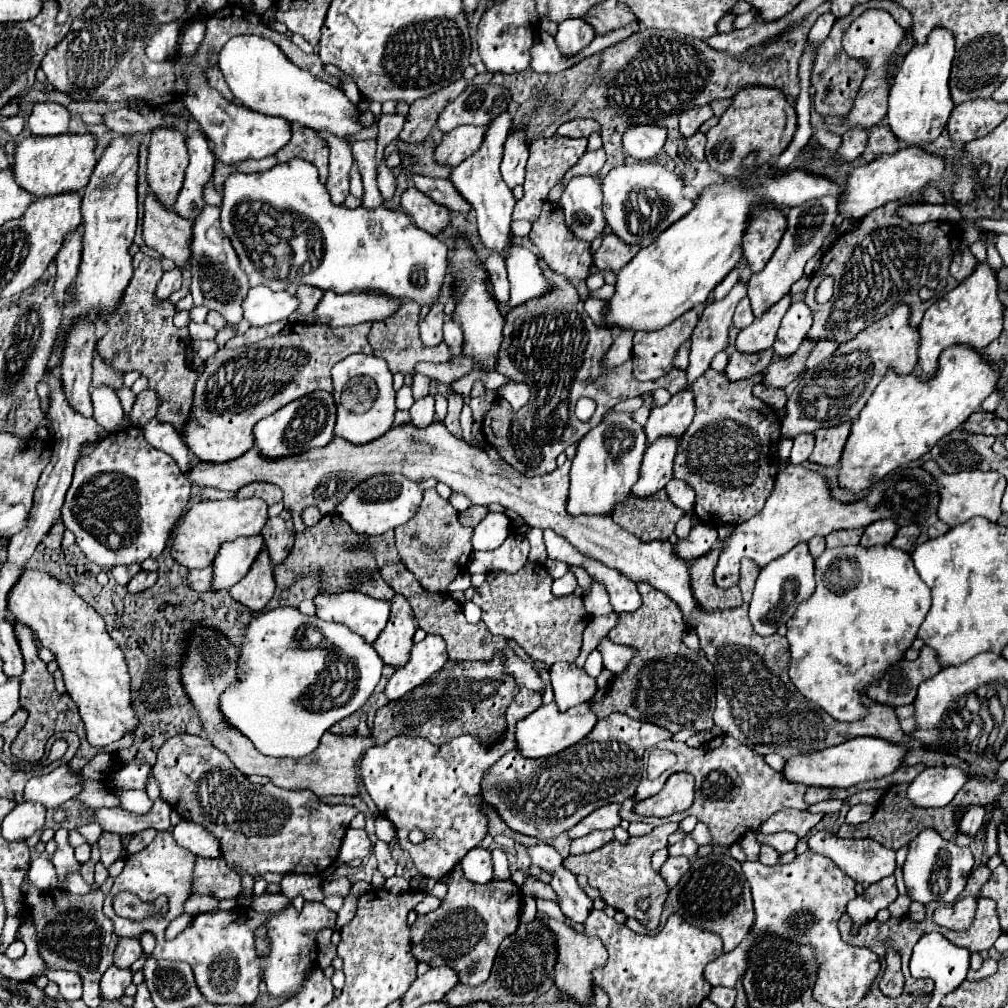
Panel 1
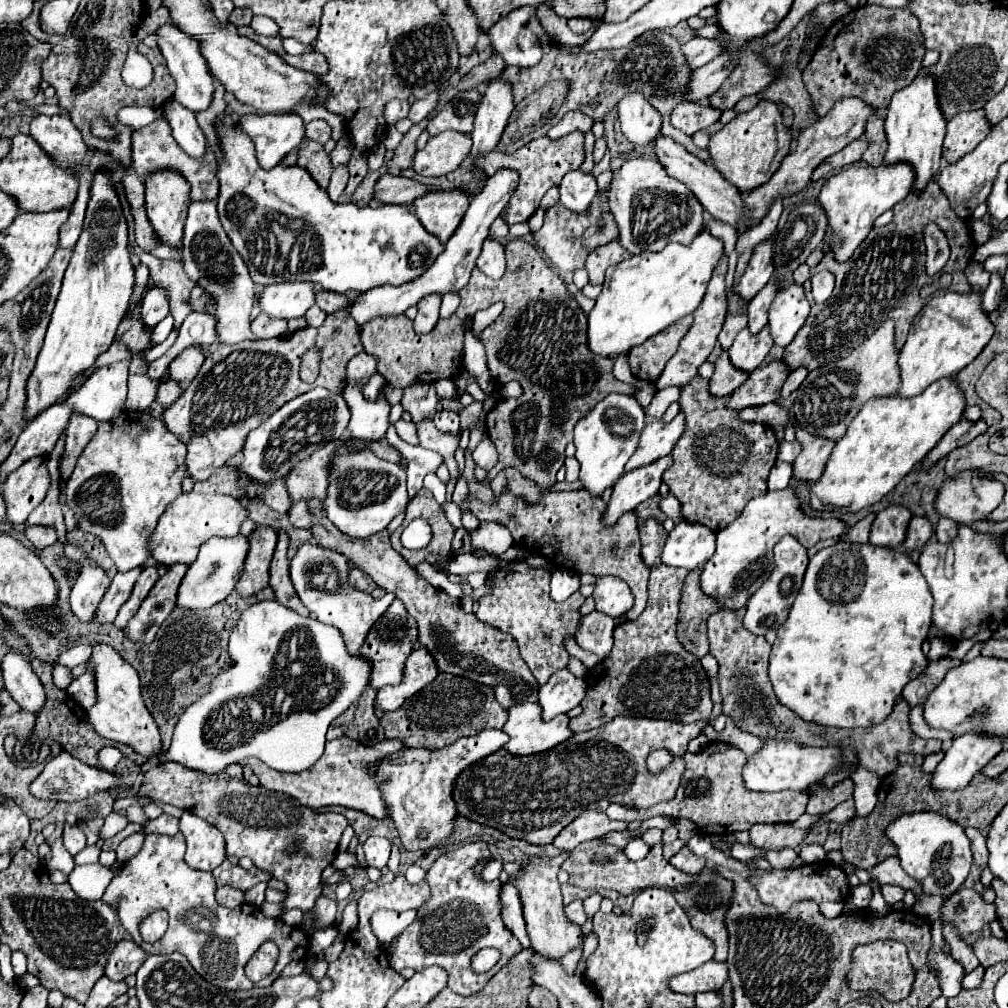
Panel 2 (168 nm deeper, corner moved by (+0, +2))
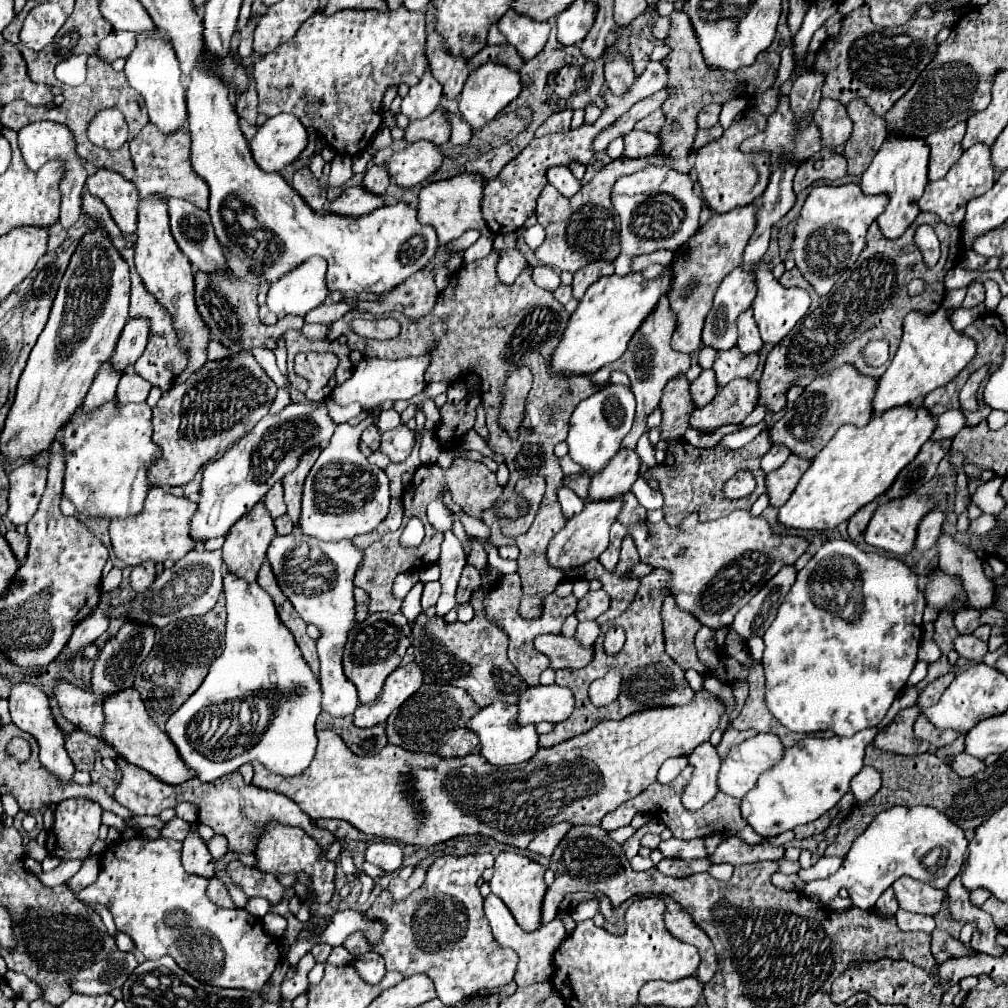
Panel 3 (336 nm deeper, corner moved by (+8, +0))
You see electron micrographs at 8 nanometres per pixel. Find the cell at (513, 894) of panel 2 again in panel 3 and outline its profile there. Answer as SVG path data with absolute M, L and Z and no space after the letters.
M493 893L485 899L485 915L487 915L489 923L491 923L495 941L499 945L503 945L503 947L511 947L519 955L519 963L517 963L517 971L515 971L517 985L531 985L533 981L549 981L551 979L551 957L553 957L555 949L567 937L567 931L565 931L563 923L559 921L559 917L555 917L551 923L543 925L535 933L527 933L517 925L517 921L511 917L511 911Z

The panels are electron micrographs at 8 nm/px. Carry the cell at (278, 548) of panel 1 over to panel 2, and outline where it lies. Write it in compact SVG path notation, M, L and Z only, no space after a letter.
M279 531L279 541L273 553L271 561L271 587L277 595L277 601L281 605L287 605L289 609L297 611L299 615L307 617L309 611L303 607L303 603L297 599L297 593L293 589L293 583L289 579L289 561L287 561L287 547L289 547L289 535Z

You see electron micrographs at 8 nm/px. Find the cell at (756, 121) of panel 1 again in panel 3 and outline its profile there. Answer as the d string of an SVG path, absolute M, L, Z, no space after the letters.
M745 109L733 119L733 125L723 133L719 141L711 141L699 149L695 161L697 181L701 185L701 199L713 213L727 213L735 207L751 205L763 195L769 183L771 165L767 165L767 157L747 157L747 153L741 153L739 145L747 137L759 133L759 129L763 129L765 123L767 119L763 115Z

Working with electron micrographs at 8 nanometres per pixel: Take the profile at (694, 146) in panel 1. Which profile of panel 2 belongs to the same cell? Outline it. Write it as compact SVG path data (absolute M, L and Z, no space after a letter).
M717 121L717 123L713 123L711 127L697 131L697 133L693 135L693 143L695 143L699 149L705 149L705 147L707 147L707 141L709 141L709 137L711 137L713 133L717 133L721 127L723 127L723 123L721 123L721 121Z

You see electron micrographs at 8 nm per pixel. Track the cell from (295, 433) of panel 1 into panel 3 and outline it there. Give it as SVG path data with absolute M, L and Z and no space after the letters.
M289 403L279 415L267 415L263 417L245 437L241 437L223 457L219 457L217 461L209 463L203 471L203 479L201 479L201 489L199 489L199 501L197 501L197 511L191 517L191 527L189 527L189 535L193 541L207 541L213 537L223 537L227 535L227 529L231 529L231 525L235 521L239 521L255 503L259 503L263 499L263 495L271 489L273 483L283 479L283 473L289 473L291 469L295 469L295 465L299 463L299 457L311 447L311 445L325 445L331 435L335 431L335 423L329 419L325 405L297 405L297 403Z

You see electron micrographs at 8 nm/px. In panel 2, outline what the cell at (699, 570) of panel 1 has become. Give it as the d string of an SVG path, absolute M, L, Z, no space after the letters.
M695 569L685 579L679 623L677 623L677 637L687 651L691 651L697 657L703 657L709 651L707 619L709 615L721 611L721 605L711 595L703 593L699 577L701 577L701 569Z

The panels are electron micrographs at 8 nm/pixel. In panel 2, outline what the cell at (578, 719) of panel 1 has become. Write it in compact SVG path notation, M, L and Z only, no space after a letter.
M523 703L509 709L509 719L503 727L509 735L505 745L507 751L513 755L533 755L547 751L573 735L565 713L551 721L545 721L541 713L543 709L539 703Z

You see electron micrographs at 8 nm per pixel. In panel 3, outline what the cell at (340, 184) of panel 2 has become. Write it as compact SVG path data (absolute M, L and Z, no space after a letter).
M341 157L341 161L333 161L331 163L331 173L329 173L329 185L331 187L339 187L343 185L347 179L351 179L353 171L351 171L351 159Z

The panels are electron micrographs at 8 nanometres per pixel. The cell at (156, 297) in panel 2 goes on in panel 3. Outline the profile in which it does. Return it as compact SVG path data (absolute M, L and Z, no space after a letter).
M139 319L139 321L127 321L119 341L117 341L117 347L115 347L115 353L111 357L111 367L117 369L119 373L127 373L129 367L135 365L135 361L143 355L145 351L145 345L147 345L147 321Z

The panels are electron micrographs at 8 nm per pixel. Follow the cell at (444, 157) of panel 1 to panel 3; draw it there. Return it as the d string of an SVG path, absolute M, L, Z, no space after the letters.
M419 141L407 145L399 153L393 153L393 157L385 161L385 169L399 187L413 187L433 175L441 163L441 151L427 141Z

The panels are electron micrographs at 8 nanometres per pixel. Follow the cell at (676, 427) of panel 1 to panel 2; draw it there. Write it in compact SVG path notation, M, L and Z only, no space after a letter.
M677 415L673 421L665 423L661 419L649 421L643 429L639 447L635 455L627 461L627 471L635 467L643 467L647 463L653 463L659 457L665 457L671 453L675 443L685 431L685 415Z

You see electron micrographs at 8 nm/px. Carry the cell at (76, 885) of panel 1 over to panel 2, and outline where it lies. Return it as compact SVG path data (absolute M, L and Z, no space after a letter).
M55 839L53 845L51 845L51 859L47 861L47 869L49 869L49 871L61 871L61 873L65 873L67 877L69 877L71 871L75 869L73 855L67 853L67 849L65 849L63 843L61 843L61 839Z

